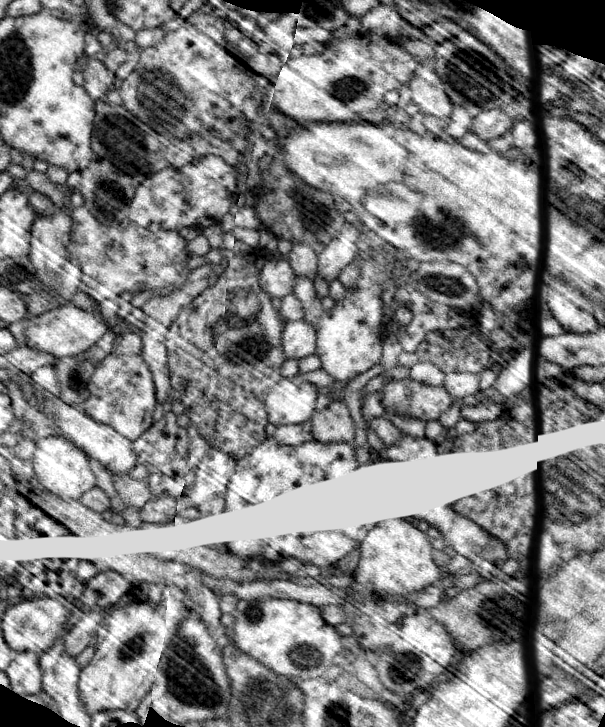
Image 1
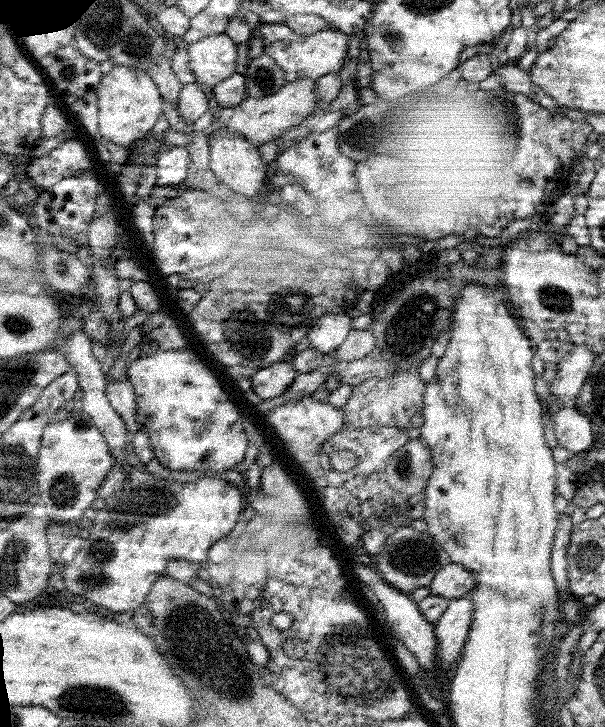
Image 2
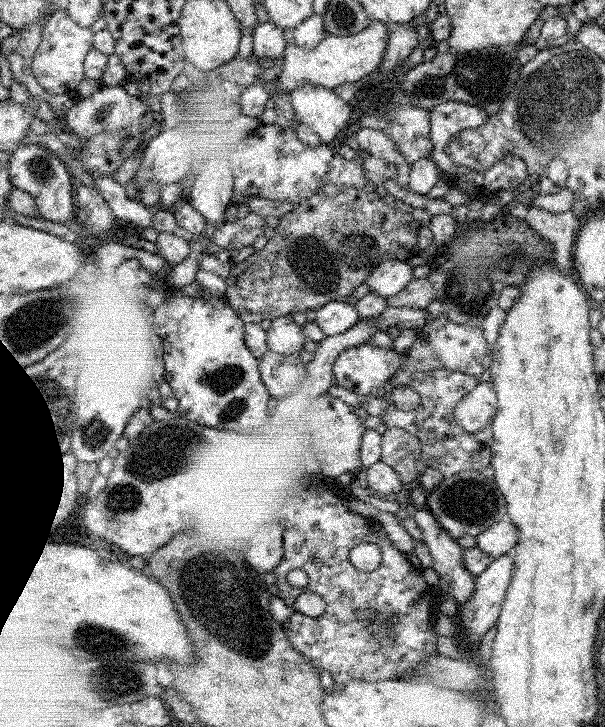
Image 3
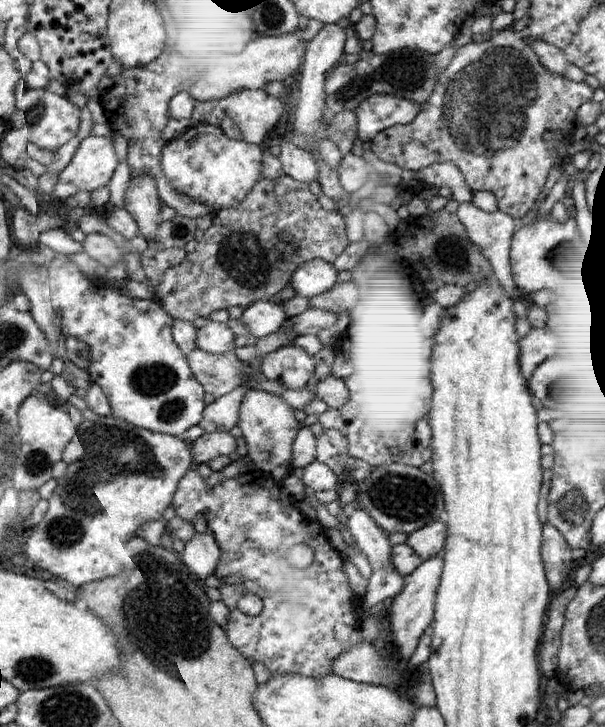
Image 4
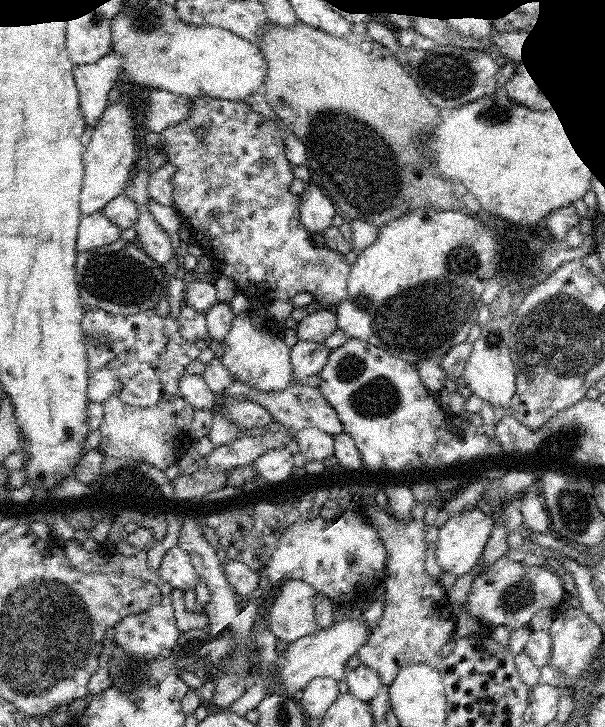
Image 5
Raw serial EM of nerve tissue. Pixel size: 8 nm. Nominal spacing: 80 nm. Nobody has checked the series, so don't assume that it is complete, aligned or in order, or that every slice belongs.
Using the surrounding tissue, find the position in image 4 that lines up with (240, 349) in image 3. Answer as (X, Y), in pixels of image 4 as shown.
(172, 349)

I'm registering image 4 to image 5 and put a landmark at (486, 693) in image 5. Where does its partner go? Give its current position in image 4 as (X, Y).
(69, 27)

